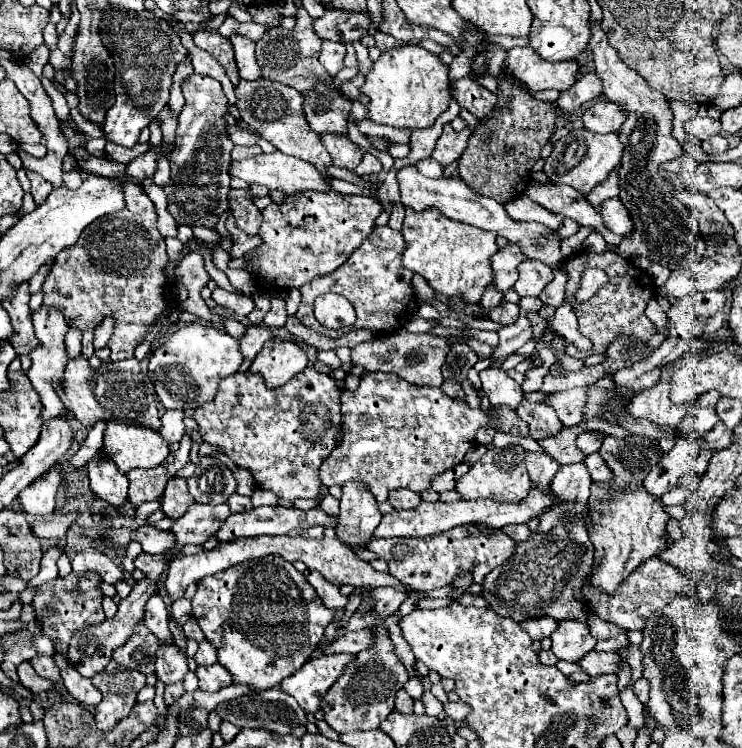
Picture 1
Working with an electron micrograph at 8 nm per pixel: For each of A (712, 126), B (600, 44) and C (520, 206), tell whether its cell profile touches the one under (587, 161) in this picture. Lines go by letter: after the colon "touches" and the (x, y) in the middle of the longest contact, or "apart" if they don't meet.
A: apart
B: touches (622, 150)
C: apart

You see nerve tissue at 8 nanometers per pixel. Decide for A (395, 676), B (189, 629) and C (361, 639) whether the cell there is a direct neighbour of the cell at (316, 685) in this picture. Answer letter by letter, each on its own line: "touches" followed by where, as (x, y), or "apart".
A: touches (334, 682)
B: apart
C: touches (337, 653)

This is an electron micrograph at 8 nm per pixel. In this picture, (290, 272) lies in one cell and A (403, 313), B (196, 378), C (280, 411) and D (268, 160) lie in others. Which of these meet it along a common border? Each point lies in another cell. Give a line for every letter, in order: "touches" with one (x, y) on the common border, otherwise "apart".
A: touches (349, 256)
B: apart
C: apart
D: touches (307, 190)

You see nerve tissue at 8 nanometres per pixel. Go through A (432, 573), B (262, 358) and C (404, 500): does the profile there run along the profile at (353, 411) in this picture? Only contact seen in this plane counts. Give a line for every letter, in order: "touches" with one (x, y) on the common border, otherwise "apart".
A: apart
B: apart
C: touches (402, 488)

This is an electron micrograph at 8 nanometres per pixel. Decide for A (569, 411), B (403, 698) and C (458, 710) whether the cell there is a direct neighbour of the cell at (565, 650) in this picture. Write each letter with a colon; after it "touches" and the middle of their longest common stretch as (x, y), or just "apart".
A: apart
B: apart
C: apart

